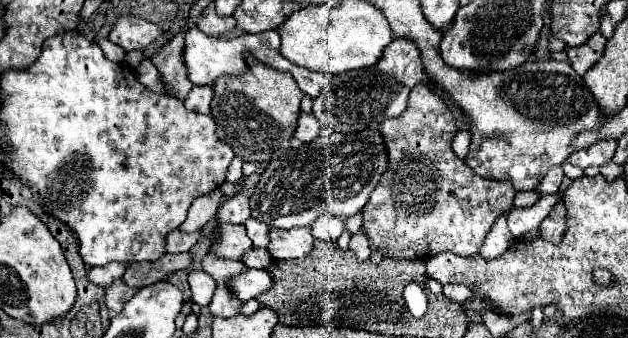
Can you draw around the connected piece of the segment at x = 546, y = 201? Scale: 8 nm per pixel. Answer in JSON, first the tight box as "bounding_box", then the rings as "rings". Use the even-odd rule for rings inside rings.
{"bounding_box":[508,195,558,237],"rings":[[[544,195],[536,205],[526,207],[526,209],[512,209],[508,213],[508,227],[512,231],[514,237],[538,229],[540,221],[544,221],[544,217],[550,213],[550,207],[558,203],[558,195]]]}

